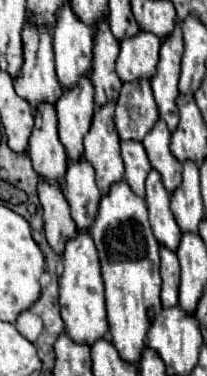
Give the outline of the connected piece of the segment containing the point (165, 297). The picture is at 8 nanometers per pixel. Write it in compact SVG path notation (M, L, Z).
M166 247L160 249L160 273L162 273L162 307L178 305L178 287L180 287L180 265L176 253Z

